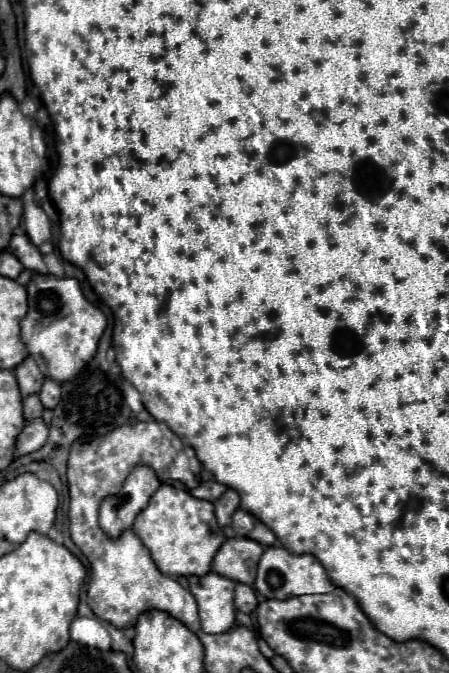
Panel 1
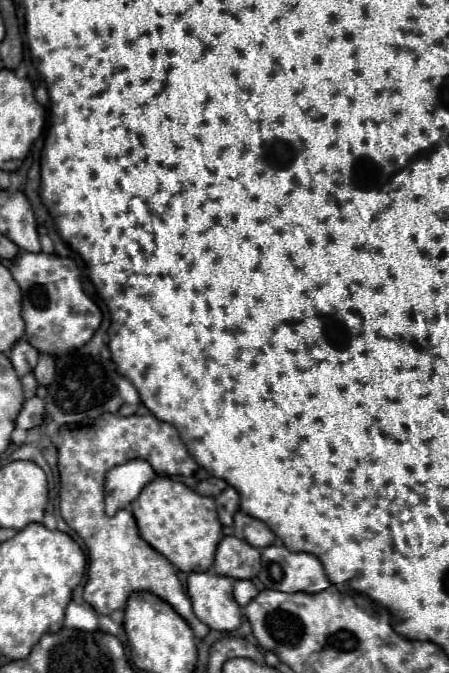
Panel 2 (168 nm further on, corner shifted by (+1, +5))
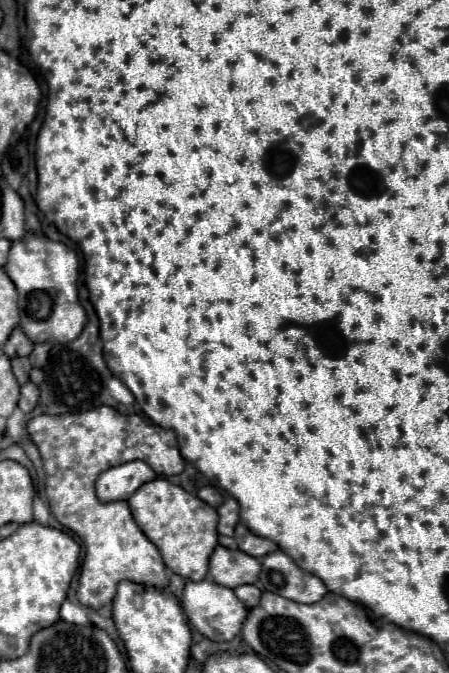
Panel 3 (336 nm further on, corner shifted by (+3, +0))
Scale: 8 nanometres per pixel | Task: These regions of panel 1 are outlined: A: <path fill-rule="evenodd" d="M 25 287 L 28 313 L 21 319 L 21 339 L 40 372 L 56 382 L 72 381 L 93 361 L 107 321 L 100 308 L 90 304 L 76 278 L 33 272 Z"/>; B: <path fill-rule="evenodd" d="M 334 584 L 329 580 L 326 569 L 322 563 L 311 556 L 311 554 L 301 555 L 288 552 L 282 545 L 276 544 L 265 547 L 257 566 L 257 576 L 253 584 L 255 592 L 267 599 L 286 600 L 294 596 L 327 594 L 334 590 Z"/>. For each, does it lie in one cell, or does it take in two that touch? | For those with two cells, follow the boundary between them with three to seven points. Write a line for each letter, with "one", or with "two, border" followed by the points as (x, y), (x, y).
A: one
B: one

